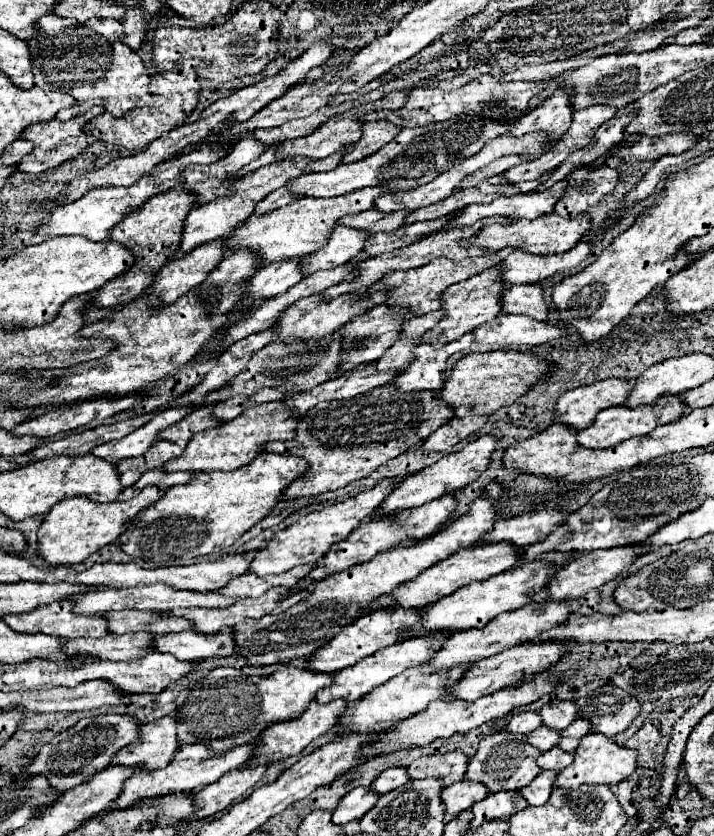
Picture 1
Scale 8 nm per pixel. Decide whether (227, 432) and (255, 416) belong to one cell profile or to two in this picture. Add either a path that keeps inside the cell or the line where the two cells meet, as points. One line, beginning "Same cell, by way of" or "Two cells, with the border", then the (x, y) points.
Same cell, by way of (243, 429)

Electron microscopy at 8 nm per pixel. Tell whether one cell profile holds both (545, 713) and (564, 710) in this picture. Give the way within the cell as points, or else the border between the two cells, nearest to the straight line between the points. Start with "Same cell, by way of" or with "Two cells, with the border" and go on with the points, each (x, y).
Same cell, by way of (561, 721)

